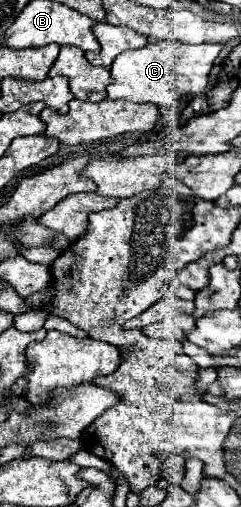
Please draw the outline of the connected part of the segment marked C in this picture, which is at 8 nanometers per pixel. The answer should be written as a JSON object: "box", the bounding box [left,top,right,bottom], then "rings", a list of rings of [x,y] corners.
{"box":[108,41,222,107],"rings":[[[156,41],[144,49],[128,49],[114,59],[110,67],[114,83],[108,87],[108,99],[126,99],[132,103],[154,103],[156,107],[178,105],[184,95],[198,95],[208,85],[208,73],[218,57],[222,43],[186,45],[178,41]]]}

